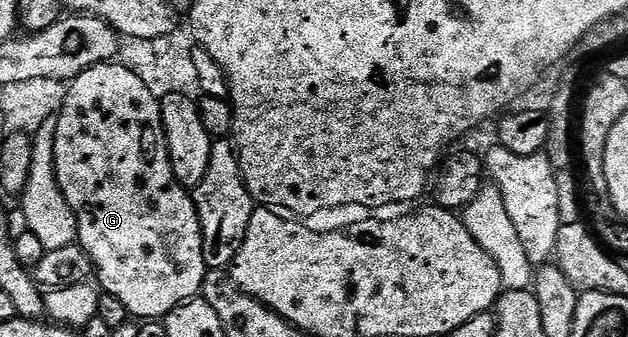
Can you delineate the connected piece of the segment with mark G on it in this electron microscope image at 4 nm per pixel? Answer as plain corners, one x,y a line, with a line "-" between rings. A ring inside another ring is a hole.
112,61
110,63
98,63
95,67
85,69
78,77
70,80
64,105
57,112
55,172
57,173
61,193
65,197
65,201
69,201
69,205
77,217
77,229
79,230
77,243
91,259
94,267
94,278
96,280
99,278
100,284
98,283
98,286
106,294
117,297
117,301
121,301
121,305
125,305
128,316
139,321
162,320
173,309
177,309
183,303
196,298
202,292
203,282
209,270
205,265
203,234
201,233
194,198
189,194
188,188
182,187
177,182
171,168
171,158
167,152
167,138
163,132
163,119
159,105
160,100
155,98
135,73
124,67
119,61

